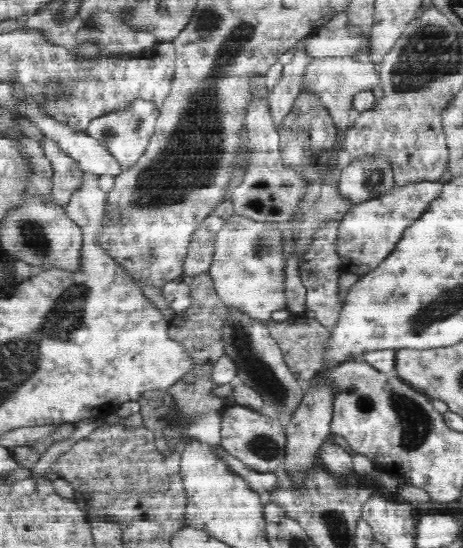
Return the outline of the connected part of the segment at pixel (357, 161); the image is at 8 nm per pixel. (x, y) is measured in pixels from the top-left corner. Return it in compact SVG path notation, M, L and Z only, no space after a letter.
M381 154L354 156L341 170L339 189L353 203L378 197L395 186L393 166Z

